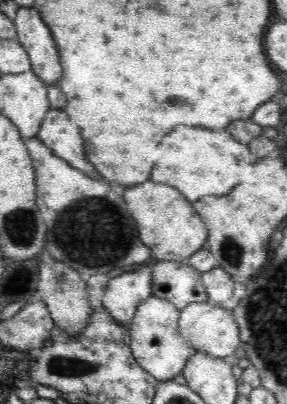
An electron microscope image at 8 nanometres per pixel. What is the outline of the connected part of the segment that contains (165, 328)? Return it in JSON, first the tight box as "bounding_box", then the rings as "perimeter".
{"bounding_box":[129,295,198,382],"perimeter":[[[151,295],[138,304],[129,326],[132,355],[151,376],[161,382],[182,374],[187,359],[198,351],[181,337],[177,320],[178,308],[172,302]]]}

